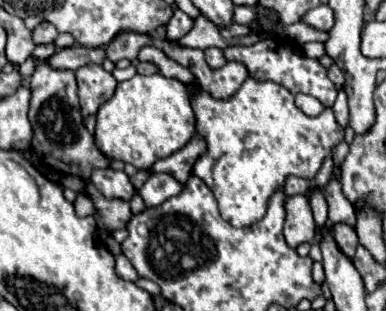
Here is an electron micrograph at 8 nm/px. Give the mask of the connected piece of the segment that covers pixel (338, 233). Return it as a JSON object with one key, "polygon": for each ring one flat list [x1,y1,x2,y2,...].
{"polygon":[[334,225,332,235,334,235,334,241,336,241,338,249,340,249,348,259,352,259,354,253,356,253,356,245,358,245,356,231,354,231,352,227,348,227,348,225]]}

